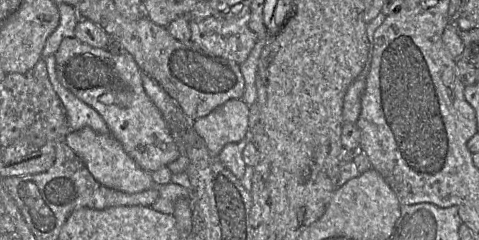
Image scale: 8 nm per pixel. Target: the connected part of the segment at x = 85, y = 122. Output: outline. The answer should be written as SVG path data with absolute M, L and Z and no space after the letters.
M55 55L47 56L43 60L46 63L51 84L66 110L70 130L77 131L90 127L101 134L110 133L102 116L61 84L57 75Z

